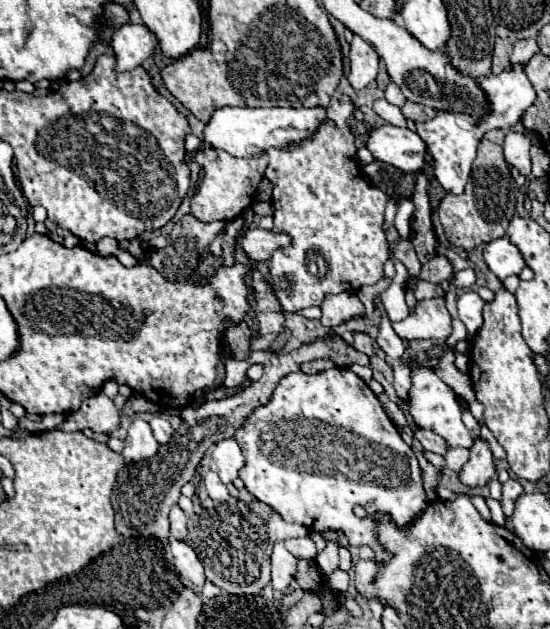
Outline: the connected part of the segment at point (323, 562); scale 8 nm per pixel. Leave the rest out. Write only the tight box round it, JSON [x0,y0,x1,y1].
[316,541,338,575]

